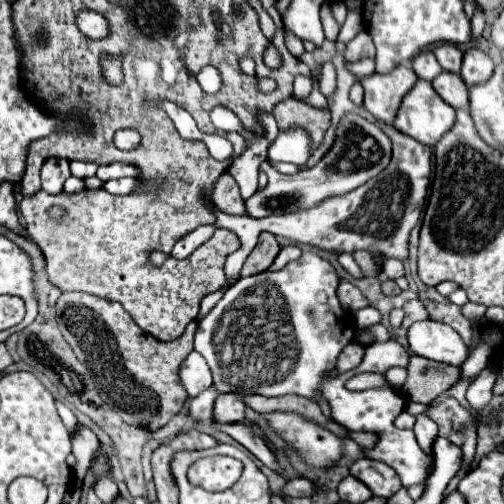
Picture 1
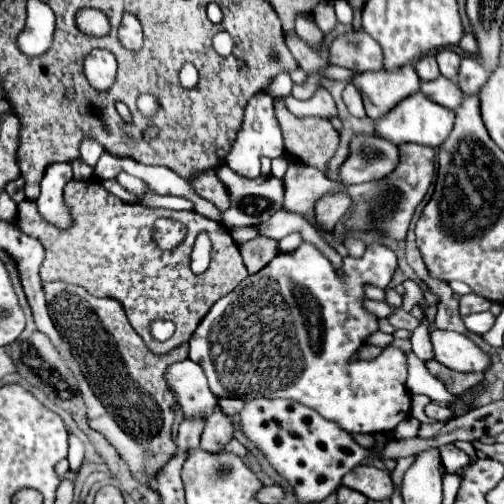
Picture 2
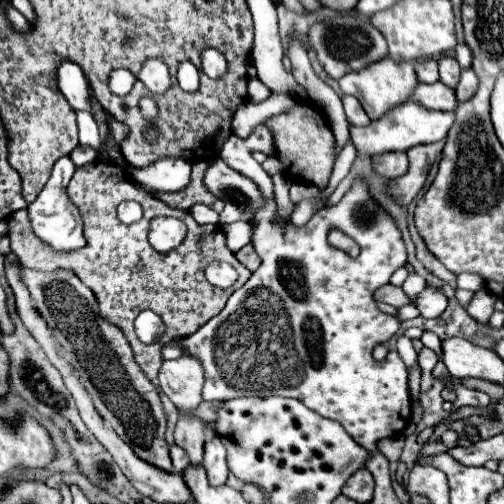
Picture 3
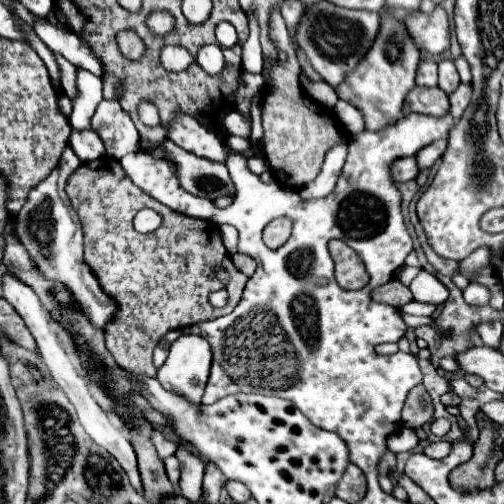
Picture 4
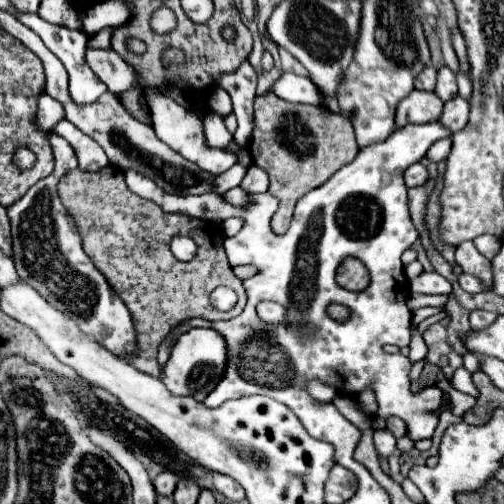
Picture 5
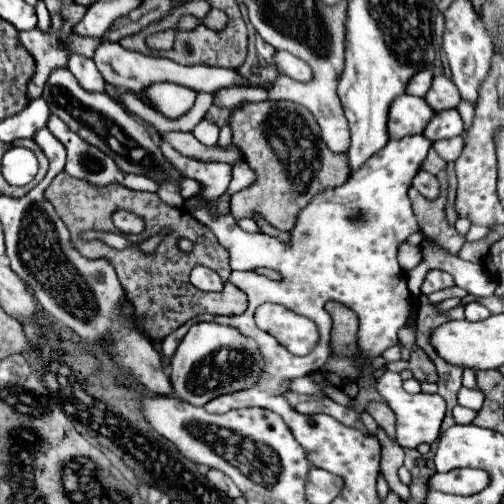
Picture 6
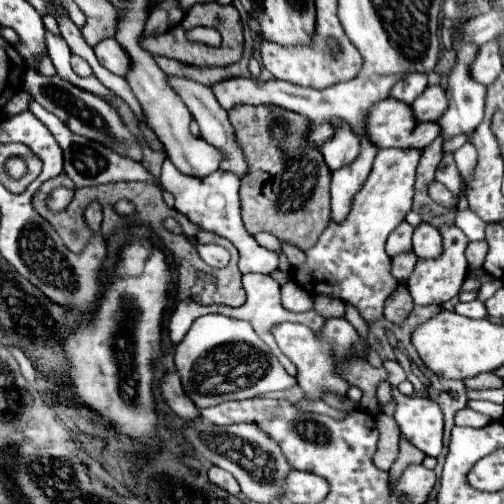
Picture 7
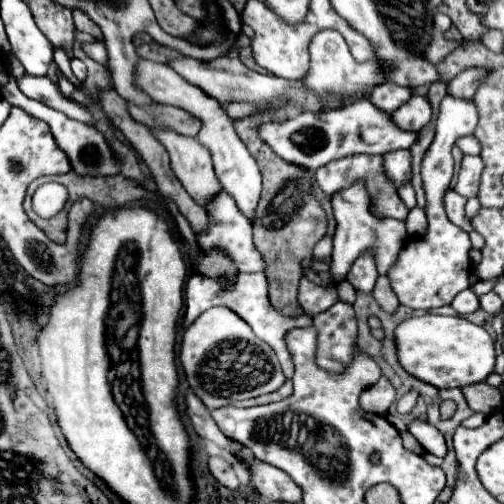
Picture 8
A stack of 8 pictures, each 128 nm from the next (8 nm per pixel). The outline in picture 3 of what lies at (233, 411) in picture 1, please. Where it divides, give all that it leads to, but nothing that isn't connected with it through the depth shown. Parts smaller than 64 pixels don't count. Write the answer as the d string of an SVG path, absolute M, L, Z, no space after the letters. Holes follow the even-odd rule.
M212 436L212 440L206 440L204 444L204 466L208 472L208 480L214 486L220 486L228 478L228 464L226 464L226 452L220 436Z

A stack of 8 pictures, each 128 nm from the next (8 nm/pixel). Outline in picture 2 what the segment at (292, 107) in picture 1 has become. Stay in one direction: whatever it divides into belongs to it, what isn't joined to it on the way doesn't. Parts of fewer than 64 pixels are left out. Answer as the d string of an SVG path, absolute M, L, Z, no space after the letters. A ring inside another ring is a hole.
M280 100L274 102L274 110L282 128L286 152L302 164L324 170L326 162L332 158L338 146L338 132L330 124L330 120L320 116L292 116L292 112L288 112L288 108L280 104Z

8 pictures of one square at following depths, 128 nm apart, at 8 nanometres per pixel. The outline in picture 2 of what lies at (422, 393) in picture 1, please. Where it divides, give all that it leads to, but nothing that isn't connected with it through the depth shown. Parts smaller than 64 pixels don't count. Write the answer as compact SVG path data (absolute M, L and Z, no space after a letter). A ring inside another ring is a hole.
M428 360L428 362L424 362L424 364L426 364L426 368L430 370L430 374L436 376L438 380L442 380L444 386L446 386L446 390L452 392L452 394L456 394L456 396L460 396L462 392L466 392L468 388L472 388L474 384L478 384L478 382L484 378L482 374L480 374L480 378L476 378L474 372L456 372L456 370L444 368L444 366L442 366L440 362L436 362L436 360Z

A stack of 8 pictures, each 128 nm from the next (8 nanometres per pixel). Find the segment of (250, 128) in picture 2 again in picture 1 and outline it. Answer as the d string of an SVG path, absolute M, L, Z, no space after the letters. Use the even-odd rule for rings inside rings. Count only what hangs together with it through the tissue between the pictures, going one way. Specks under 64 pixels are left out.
M260 112L260 122L266 128L266 136L256 138L256 136L248 134L246 136L248 148L236 160L232 160L232 166L228 168L228 172L234 176L234 180L239 186L244 201L257 191L260 162L266 160L266 150L278 136L278 126L276 126L276 120L272 114Z

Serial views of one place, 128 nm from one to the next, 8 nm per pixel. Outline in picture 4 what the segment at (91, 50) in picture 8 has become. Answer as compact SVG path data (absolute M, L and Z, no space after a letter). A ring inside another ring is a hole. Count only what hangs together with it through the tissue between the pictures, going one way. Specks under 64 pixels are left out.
M36 16L34 32L46 42L46 46L52 52L64 56L68 62L72 62L78 68L84 68L96 76L102 76L102 66L98 58L90 52L90 48L82 40L78 40L76 34L66 32L62 26L50 22L48 18L38 18L38 16ZM244 72L240 80L240 88L236 92L234 108L240 110L244 116L250 116L250 100L258 90L262 90L262 86L264 86L264 78L260 74Z

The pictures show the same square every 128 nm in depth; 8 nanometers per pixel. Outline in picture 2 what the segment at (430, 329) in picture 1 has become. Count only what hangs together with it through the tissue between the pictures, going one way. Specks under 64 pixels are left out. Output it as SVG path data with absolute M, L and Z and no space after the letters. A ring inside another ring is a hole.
M430 330L434 360L456 372L482 372L490 364L488 356L464 334L448 330Z

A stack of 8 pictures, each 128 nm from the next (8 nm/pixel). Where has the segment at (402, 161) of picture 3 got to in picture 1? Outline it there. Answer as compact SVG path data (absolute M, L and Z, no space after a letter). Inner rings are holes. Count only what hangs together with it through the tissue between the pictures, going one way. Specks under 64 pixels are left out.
M348 112L342 116L336 128L336 140L332 148L320 158L316 166L306 168L298 174L286 176L286 174L280 174L270 162L262 164L260 170L266 172L268 186L262 192L256 192L250 200L246 200L248 216L264 218L270 214L292 214L292 212L314 208L326 198L342 196L362 186L366 180L382 172L388 166L388 162L390 162L390 138L374 122L368 122L354 112Z

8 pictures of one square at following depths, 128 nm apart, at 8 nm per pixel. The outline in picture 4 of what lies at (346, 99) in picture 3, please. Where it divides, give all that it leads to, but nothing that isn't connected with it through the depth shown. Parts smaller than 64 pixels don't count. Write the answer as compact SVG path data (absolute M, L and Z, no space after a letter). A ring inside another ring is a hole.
M346 100L336 102L336 114L350 134L356 134L356 132L364 130L364 116L360 114L360 110L356 106L348 104Z

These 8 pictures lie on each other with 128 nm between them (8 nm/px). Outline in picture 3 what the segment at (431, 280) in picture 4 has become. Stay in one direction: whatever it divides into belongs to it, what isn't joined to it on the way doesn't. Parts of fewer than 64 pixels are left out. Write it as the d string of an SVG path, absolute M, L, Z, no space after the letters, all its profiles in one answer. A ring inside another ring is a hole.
M426 286L426 290L418 298L418 310L424 318L440 316L446 306L448 306L447 297L440 290L434 290L430 286Z

